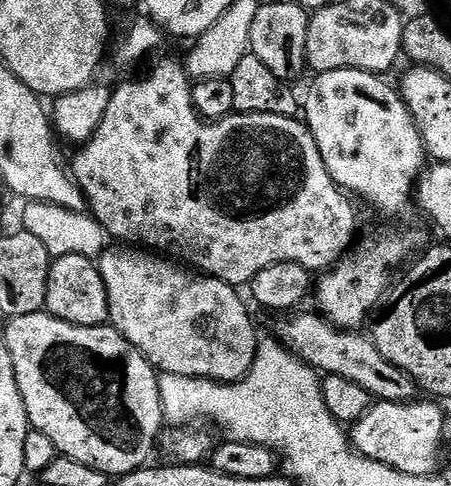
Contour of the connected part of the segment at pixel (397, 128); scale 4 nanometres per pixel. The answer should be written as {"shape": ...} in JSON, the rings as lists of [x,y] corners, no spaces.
{"shape":[[[333,69],[320,71],[314,78],[307,91],[307,103],[305,99],[301,111],[304,116],[307,114],[307,128],[313,133],[313,141],[317,141],[317,149],[321,149],[321,157],[335,184],[352,196],[360,195],[369,206],[380,207],[395,219],[409,214],[411,207],[413,211],[413,192],[425,170],[423,159],[426,160],[428,154],[423,148],[421,133],[403,103],[402,94],[373,71]]]}

